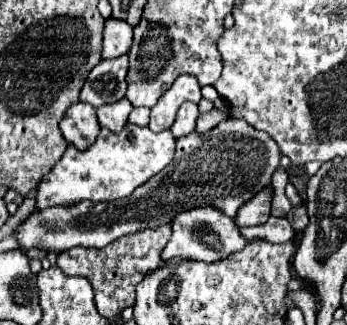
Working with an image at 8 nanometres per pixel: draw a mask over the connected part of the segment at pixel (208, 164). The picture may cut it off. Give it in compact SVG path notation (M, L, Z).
M228 117L206 135L190 133L176 141L176 155L158 175L148 179L134 195L118 203L78 203L74 207L50 207L36 211L16 229L16 239L24 249L44 247L46 251L66 251L76 245L104 249L122 235L154 229L172 221L178 213L202 205L220 207L222 213L236 217L238 209L260 193L280 165L280 151L274 139L254 131L244 119Z

